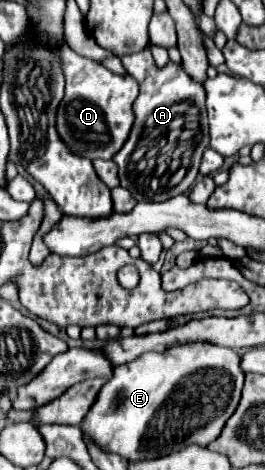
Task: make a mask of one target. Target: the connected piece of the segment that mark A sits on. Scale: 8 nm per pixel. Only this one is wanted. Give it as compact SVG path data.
M150 50L126 54L120 60L128 74L140 84L140 94L132 106L136 118L128 142L124 142L120 154L114 158L118 164L120 186L130 190L136 200L164 202L190 190L198 176L202 152L208 148L204 86L194 82L182 66L172 62L168 62L166 68L158 68Z

